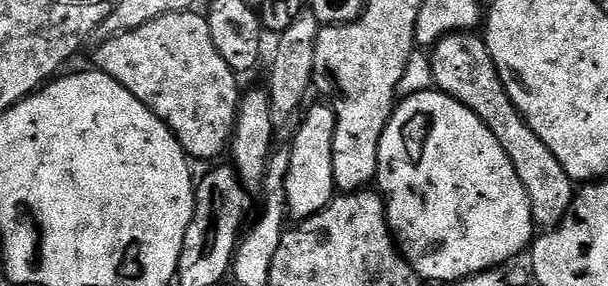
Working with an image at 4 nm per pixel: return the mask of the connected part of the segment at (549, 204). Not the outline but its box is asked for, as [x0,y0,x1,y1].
[429,33,576,228]

